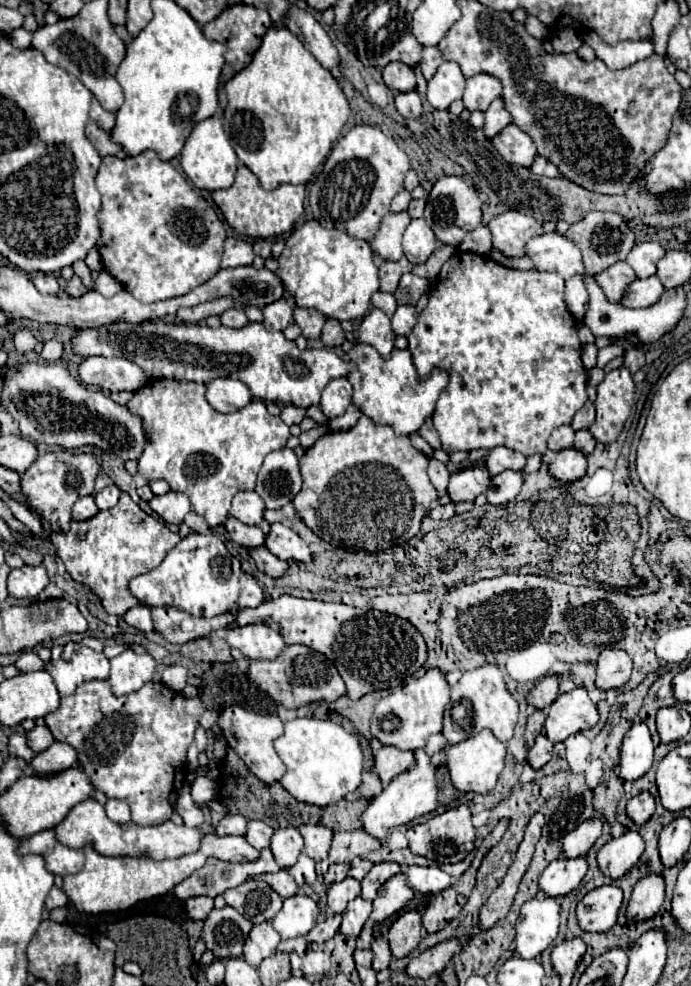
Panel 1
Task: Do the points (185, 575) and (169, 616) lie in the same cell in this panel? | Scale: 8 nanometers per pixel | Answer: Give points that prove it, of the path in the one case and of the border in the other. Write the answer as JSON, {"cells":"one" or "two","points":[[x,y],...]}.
{"cells":"two","points":[[150,607],[175,606],[176,608],[186,610],[186,612],[194,616],[209,619],[234,611]]}

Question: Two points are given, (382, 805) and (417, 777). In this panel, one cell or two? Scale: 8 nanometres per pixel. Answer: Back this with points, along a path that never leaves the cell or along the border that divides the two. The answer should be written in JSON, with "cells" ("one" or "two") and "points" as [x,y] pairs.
{"cells":"one","points":[[393,794]]}

